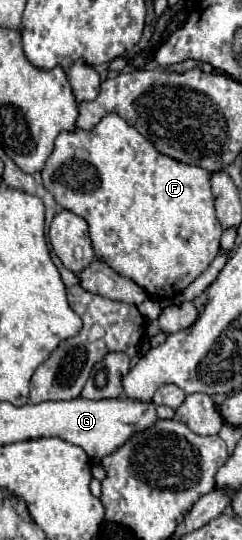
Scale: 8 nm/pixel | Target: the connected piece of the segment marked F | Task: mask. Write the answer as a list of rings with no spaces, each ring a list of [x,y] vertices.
[[[106,114],[90,132],[88,130],[72,130],[72,132],[60,132],[56,142],[54,142],[54,150],[52,154],[48,156],[46,164],[44,164],[44,170],[42,170],[42,182],[44,182],[44,188],[54,196],[54,200],[82,216],[86,222],[88,222],[88,228],[90,228],[90,238],[92,238],[92,248],[96,252],[96,258],[100,262],[108,262],[108,266],[112,266],[112,270],[116,270],[120,276],[136,282],[140,288],[146,290],[146,294],[154,300],[164,300],[164,298],[174,298],[176,294],[180,294],[188,284],[192,284],[210,264],[212,260],[218,256],[220,252],[220,236],[224,232],[220,220],[216,218],[216,210],[214,210],[214,196],[212,196],[212,190],[210,190],[210,174],[206,170],[200,170],[200,166],[188,166],[184,162],[176,162],[174,158],[168,158],[164,154],[160,154],[152,142],[148,142],[134,126],[126,124],[118,114]]]

